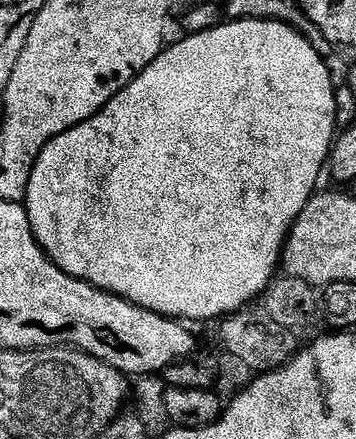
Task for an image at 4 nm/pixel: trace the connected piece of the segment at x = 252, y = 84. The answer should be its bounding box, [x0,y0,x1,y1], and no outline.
[23,20,337,322]

